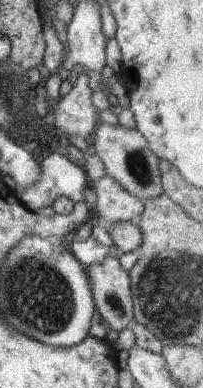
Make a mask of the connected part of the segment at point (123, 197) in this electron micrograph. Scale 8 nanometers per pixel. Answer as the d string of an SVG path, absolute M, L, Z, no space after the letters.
M108 174L90 184L96 195L92 210L109 223L136 222L143 213L144 203Z

